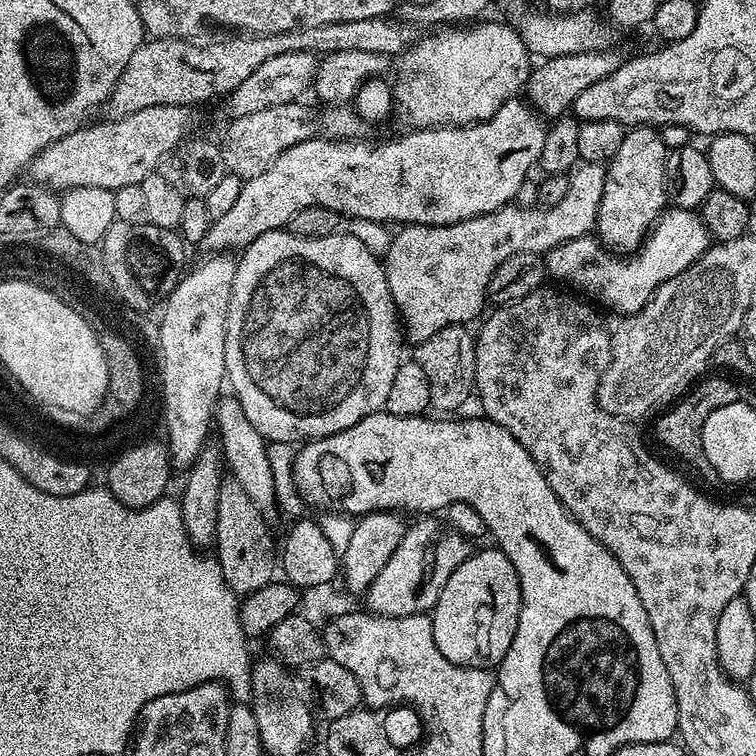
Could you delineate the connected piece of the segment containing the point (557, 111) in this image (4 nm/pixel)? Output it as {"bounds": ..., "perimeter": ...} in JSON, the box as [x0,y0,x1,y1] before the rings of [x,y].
{"bounds":[522,47,622,122],"perimeter":[[[597,47],[591,52],[562,54],[561,57],[541,59],[538,63],[540,65],[537,68],[535,65],[529,71],[528,80],[522,89],[532,111],[548,122],[565,115],[571,109],[574,98],[578,98],[578,94],[582,94],[586,86],[594,86],[594,82],[606,78],[606,74],[614,74],[614,70],[618,70],[622,56],[610,47]]]}

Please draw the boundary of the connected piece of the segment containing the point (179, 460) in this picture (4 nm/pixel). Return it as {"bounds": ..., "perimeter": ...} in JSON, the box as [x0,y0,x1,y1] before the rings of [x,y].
{"bounds":[158,254,236,470],"perimeter":[[[212,254],[207,257],[196,269],[185,271],[181,275],[180,281],[174,286],[174,292],[170,293],[165,300],[165,313],[162,314],[165,330],[160,335],[160,339],[164,341],[164,351],[158,354],[158,375],[159,387],[162,389],[162,424],[164,420],[164,428],[168,431],[166,443],[168,445],[168,456],[172,460],[172,467],[176,470],[187,470],[196,463],[198,454],[206,446],[209,441],[211,428],[213,427],[213,418],[216,411],[218,401],[221,399],[222,393],[226,388],[226,322],[228,321],[228,311],[230,310],[230,294],[232,293],[232,283],[234,282],[234,274],[236,273],[236,260],[228,254]]]}

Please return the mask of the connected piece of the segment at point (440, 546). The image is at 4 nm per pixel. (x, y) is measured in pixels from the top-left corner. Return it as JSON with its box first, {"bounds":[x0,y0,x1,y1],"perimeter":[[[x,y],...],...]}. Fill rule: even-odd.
{"bounds":[366,518,474,616],"perimeter":[[[420,518],[417,524],[409,523],[404,530],[402,542],[398,542],[398,550],[390,554],[390,562],[382,566],[378,578],[370,582],[366,593],[367,611],[374,616],[418,616],[431,613],[432,608],[438,602],[438,594],[442,594],[442,586],[446,586],[446,578],[466,562],[466,558],[474,551],[473,541],[467,540],[458,530],[440,524],[436,518]]]}

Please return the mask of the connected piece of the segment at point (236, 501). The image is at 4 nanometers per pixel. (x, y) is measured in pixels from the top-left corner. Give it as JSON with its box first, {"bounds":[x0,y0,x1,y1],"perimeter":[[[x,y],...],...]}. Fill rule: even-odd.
{"bounds":[214,478,278,598],"perimeter":[[[231,478],[219,488],[216,543],[214,555],[226,578],[226,586],[243,598],[262,590],[262,586],[273,583],[278,572],[278,544],[272,541],[270,522],[262,514],[240,483]]]}

